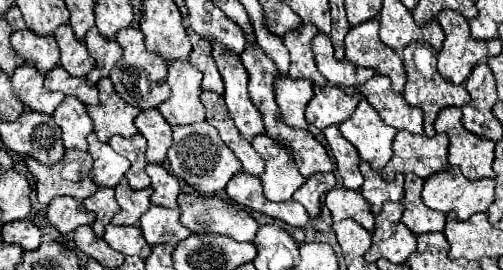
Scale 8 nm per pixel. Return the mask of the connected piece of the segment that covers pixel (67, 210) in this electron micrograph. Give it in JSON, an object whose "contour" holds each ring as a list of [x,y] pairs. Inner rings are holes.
{"contour":[[[60,196],[48,204],[46,218],[56,230],[60,230],[62,234],[70,234],[82,224],[92,224],[94,212],[86,210],[80,200],[74,200],[70,196]]]}

